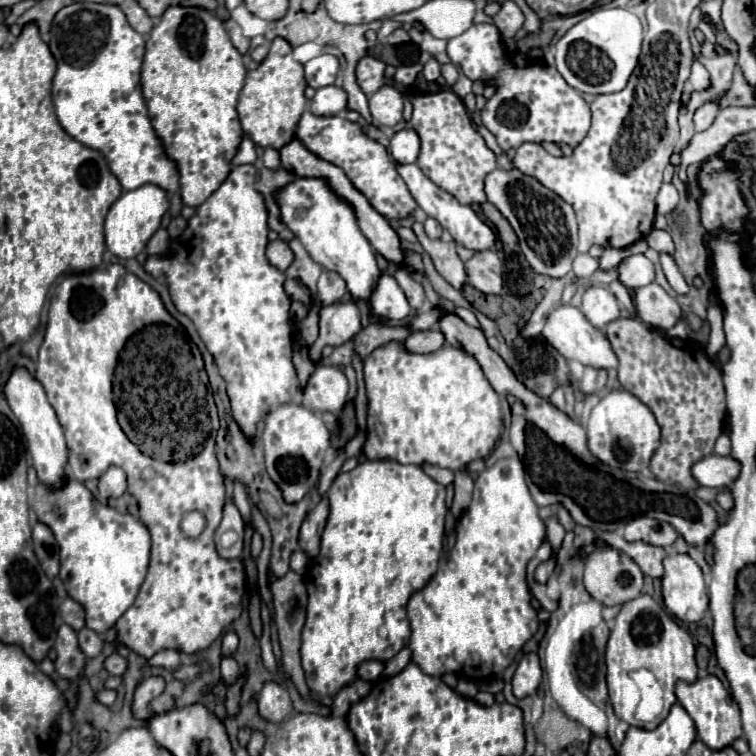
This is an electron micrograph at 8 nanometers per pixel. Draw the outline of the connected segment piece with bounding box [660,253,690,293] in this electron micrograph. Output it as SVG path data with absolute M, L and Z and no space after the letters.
M667 253L660 254L660 263L661 267L663 267L663 273L670 286L673 287L677 293L687 293L690 287L687 285L685 278L683 277L683 273L679 271L679 267L677 267L677 263L675 263L675 259L673 259L673 255L667 255Z

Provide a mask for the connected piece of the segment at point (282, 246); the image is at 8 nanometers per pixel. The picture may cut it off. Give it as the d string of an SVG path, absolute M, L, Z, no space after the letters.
M275 239L267 243L267 259L273 267L277 267L279 271L285 271L293 263L293 251L285 241Z

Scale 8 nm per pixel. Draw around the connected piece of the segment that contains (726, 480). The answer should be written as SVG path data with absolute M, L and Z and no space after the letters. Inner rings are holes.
M709 455L693 465L693 477L703 487L729 487L741 471L741 465L733 457Z

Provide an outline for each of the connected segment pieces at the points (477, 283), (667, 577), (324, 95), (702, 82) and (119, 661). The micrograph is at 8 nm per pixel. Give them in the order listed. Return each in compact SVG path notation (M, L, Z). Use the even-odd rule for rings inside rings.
M479 251L465 263L467 283L481 293L499 295L503 289L503 265L497 251Z
M669 555L663 561L665 565L665 575L663 575L663 599L665 607L681 621L691 623L699 621L703 613L709 607L708 586L703 581L701 567L689 557L689 555Z
M329 85L329 87L321 87L317 89L315 97L309 101L309 111L313 115L337 115L343 109L347 109L347 93L341 87Z
M693 61L691 75L689 75L689 83L691 83L693 89L697 89L697 91L703 91L703 89L709 87L709 73L707 73L707 69L705 69L699 61Z
M113 653L105 659L105 669L111 673L111 675L117 675L121 677L125 671L127 671L127 659L121 657L119 653Z

